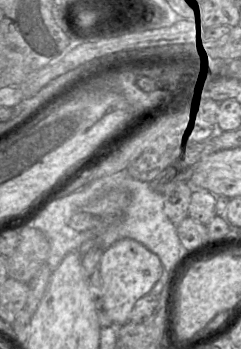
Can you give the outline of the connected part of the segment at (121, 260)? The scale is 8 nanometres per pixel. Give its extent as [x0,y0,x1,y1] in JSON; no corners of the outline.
[98,238,164,326]

